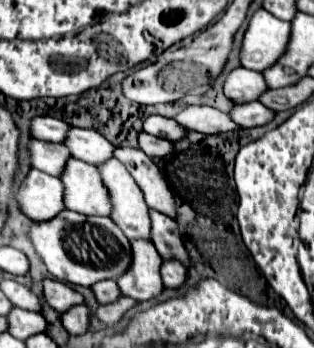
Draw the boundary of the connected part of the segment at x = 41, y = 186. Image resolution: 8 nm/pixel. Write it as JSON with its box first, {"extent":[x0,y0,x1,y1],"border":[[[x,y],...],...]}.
{"extent":[16,169,66,221],"border":[[[32,169],[28,173],[16,199],[32,221],[48,221],[66,209],[62,205],[62,181],[38,169]]]}

